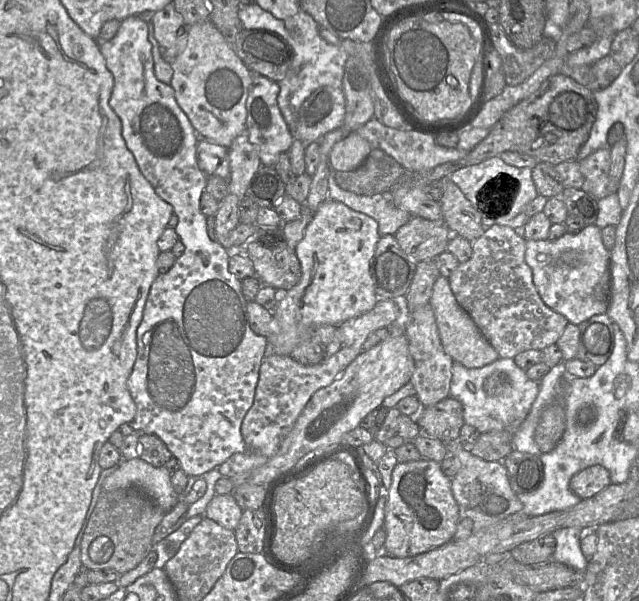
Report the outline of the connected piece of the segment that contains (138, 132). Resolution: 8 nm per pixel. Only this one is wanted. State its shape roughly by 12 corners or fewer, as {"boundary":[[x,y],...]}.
{"boundary":[[147,22],[99,44],[109,105],[185,247],[127,384],[188,476],[247,451],[267,337],[208,236],[200,137]]}

